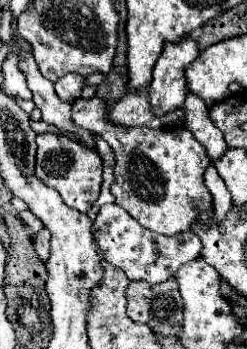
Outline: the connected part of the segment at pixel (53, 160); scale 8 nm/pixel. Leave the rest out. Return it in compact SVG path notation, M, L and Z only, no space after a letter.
M38 134L36 144L38 144L36 176L42 182L46 182L46 186L58 190L66 206L86 214L98 200L102 186L102 158L98 156L98 152L62 134L42 134L42 136Z

